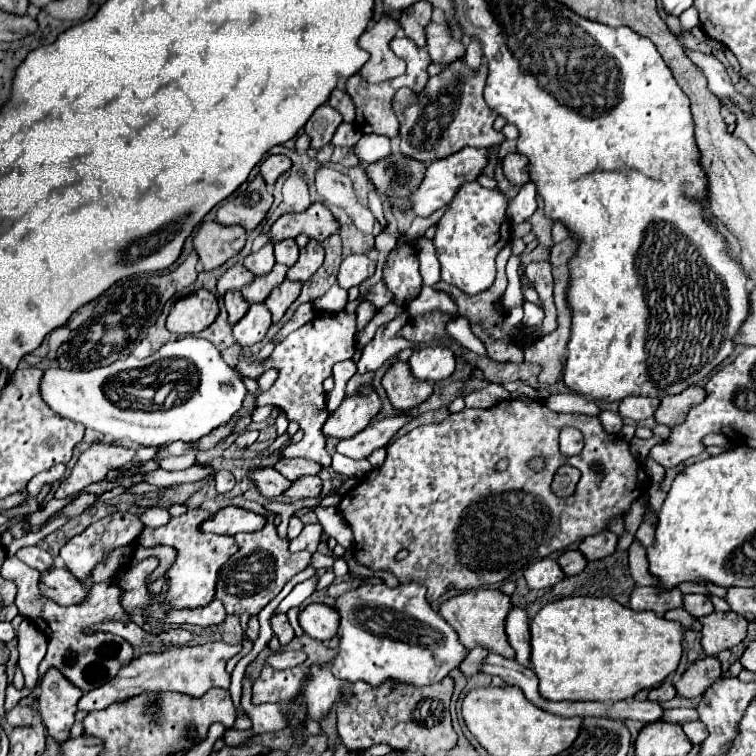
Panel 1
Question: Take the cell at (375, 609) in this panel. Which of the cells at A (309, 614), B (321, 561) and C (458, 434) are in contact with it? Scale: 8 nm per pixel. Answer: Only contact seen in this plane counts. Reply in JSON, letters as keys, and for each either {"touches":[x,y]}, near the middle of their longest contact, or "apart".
{"A":{"touches":[338,617]},"B":"apart","C":{"touches":[419,583]}}

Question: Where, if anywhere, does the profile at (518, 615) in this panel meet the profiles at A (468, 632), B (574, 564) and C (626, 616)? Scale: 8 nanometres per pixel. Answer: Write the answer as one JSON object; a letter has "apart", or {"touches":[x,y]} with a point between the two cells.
{"A":{"touches":[506,632]},"B":"apart","C":{"touches":[529,642]}}

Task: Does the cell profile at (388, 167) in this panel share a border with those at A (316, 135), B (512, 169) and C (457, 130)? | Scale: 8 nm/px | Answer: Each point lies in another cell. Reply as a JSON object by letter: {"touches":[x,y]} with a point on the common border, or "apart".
{"A":"apart","B":"apart","C":{"touches":[413,157]}}

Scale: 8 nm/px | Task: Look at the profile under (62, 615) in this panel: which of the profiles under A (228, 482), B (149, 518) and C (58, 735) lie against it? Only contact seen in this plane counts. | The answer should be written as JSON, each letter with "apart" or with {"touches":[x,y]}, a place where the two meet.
{"A":"apart","B":"apart","C":{"touches":[64,677]}}

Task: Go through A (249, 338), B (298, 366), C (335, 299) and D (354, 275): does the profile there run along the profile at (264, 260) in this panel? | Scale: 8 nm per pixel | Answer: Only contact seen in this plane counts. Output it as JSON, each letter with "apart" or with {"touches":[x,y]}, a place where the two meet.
{"A":"apart","B":"apart","C":"apart","D":"apart"}

